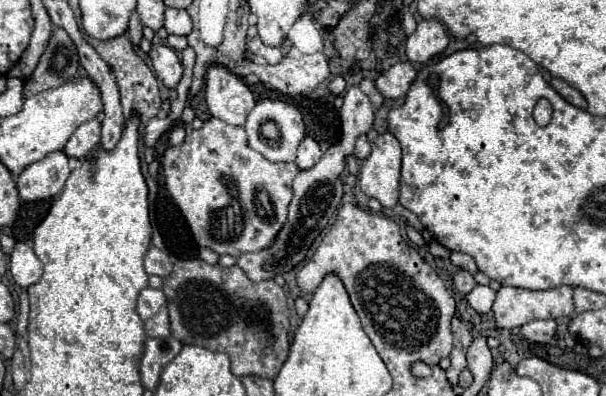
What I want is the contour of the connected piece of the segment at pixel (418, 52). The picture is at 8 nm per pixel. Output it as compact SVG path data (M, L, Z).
M422 19L418 29L408 35L405 54L411 63L427 64L432 57L440 55L448 47L448 33L436 19Z

